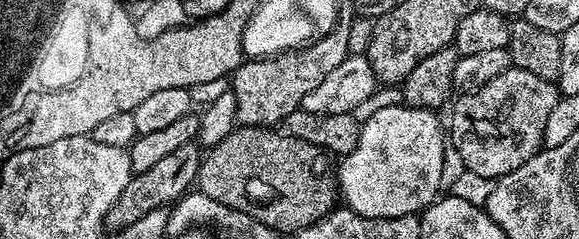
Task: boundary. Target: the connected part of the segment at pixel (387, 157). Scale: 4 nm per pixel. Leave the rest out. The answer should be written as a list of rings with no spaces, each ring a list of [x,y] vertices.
[[[382,107],[362,123],[356,149],[337,164],[336,178],[340,199],[349,210],[373,219],[391,219],[421,212],[434,202],[441,192],[440,177],[445,153],[446,133],[433,110],[424,107]]]

